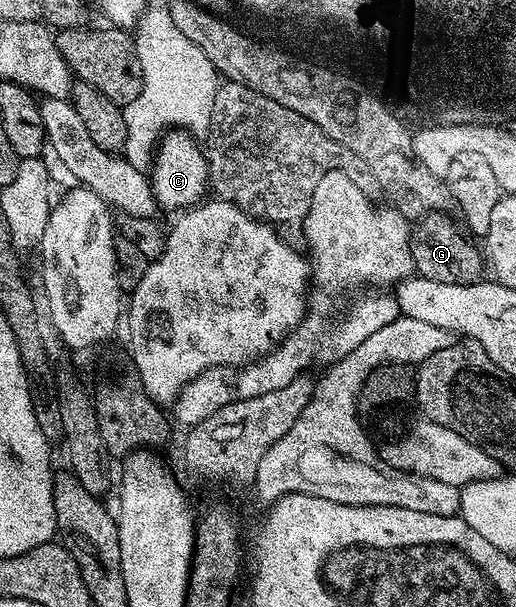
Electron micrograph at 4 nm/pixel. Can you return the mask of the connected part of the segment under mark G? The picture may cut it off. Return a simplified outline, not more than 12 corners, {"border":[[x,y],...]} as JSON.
{"border":[[443,210],[415,224],[422,279],[470,285],[486,275],[481,248]]}

